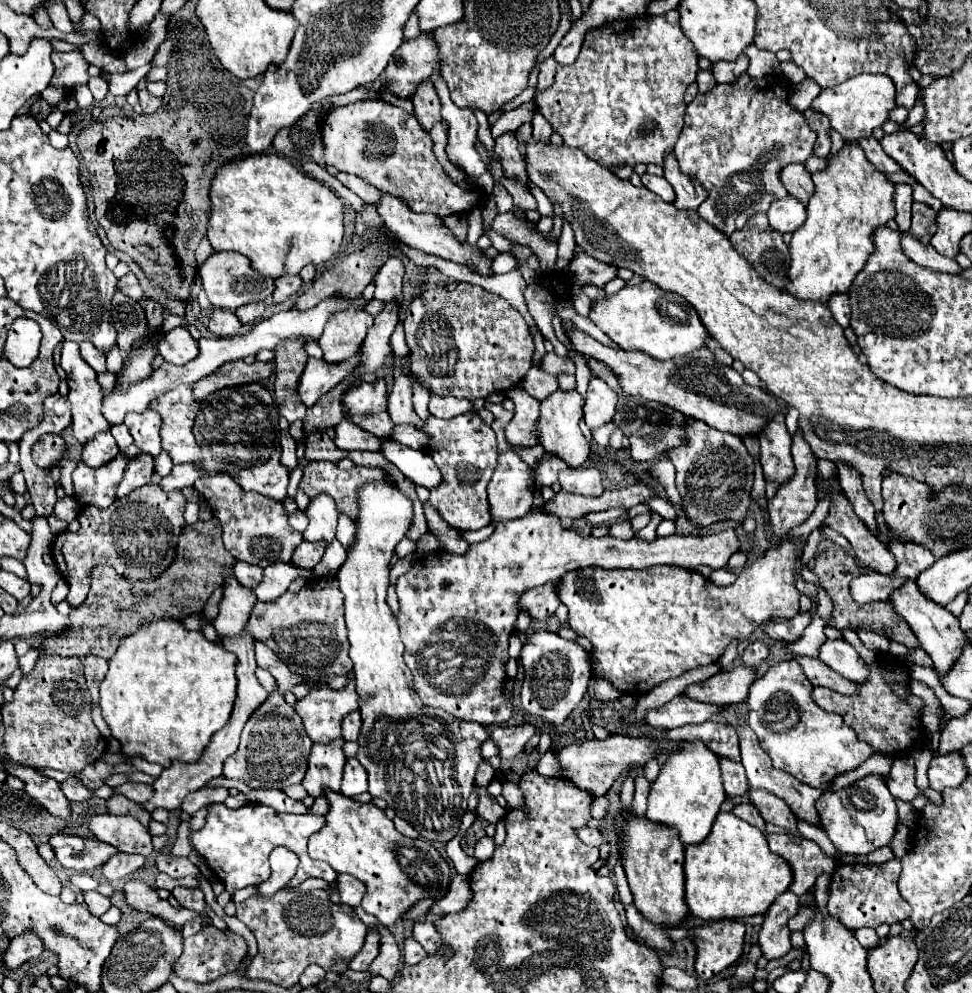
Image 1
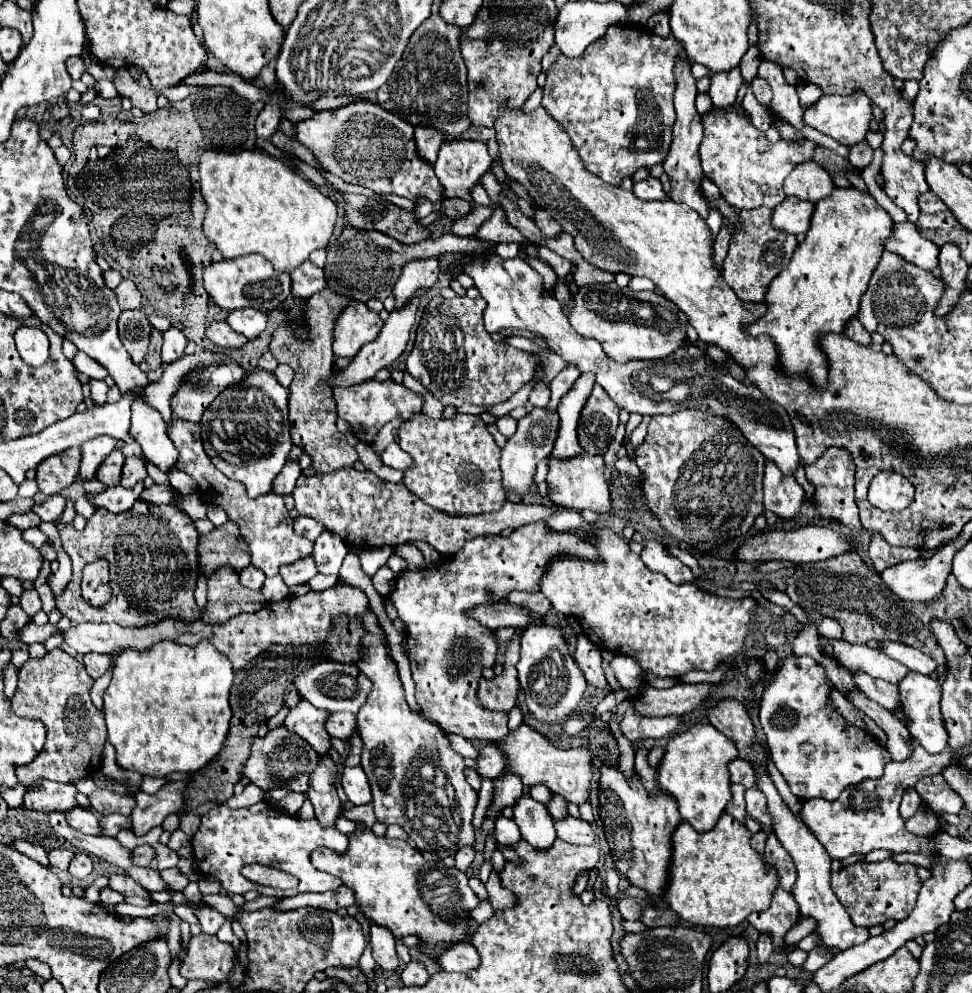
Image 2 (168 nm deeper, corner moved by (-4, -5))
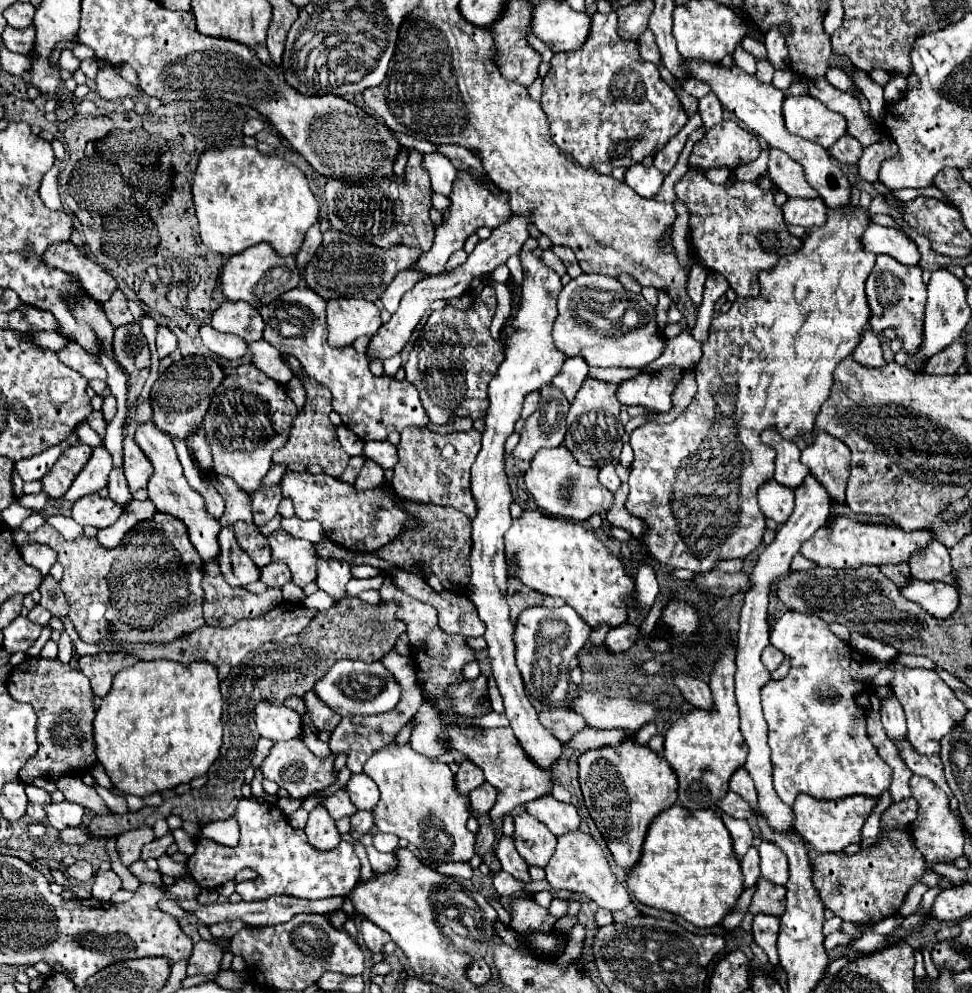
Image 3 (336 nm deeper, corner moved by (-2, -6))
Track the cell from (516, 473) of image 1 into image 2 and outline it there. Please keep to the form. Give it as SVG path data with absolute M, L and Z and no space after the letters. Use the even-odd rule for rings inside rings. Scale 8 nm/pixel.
M533 408L525 418L519 420L517 432L515 436L511 436L501 452L501 472L503 472L503 486L509 492L515 492L519 496L529 492L529 486L533 482L533 474L535 474L535 466L537 462L541 462L543 458L547 458L553 450L555 438L559 432L559 414L557 408L549 410L549 408Z

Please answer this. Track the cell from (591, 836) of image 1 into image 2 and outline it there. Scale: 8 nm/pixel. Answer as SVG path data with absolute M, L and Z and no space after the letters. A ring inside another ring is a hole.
M567 814L561 820L555 820L555 830L557 836L569 844L593 844L595 840L589 822L585 822L583 818L575 818L571 814Z

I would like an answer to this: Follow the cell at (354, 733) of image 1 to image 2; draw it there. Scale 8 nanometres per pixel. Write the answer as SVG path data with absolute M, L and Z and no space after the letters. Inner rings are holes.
M335 712L331 716L327 716L327 732L331 736L337 736L341 740L349 738L351 732L355 730L355 714L347 714L347 712Z

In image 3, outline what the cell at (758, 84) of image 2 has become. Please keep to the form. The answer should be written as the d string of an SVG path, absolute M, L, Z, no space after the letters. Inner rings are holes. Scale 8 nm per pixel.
M757 59L757 73L755 73L755 77L757 77L761 83L769 85L771 79L773 79L773 73L775 73L775 67L773 67L769 61Z

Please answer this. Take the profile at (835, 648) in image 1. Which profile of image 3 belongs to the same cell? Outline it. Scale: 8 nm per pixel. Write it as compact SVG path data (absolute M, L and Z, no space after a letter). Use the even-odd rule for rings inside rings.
M887 695L885 699L881 699L881 721L885 727L885 733L889 735L889 739L903 739L907 735L907 727L905 727L905 713L901 703L897 701L895 695Z

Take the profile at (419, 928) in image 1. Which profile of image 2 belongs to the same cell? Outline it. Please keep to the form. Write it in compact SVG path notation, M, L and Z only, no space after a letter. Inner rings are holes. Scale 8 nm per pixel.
M459 942L459 944L453 944L449 950L445 950L441 956L439 956L439 966L447 972L471 972L471 970L477 970L479 968L479 954L477 950L467 944L467 942Z

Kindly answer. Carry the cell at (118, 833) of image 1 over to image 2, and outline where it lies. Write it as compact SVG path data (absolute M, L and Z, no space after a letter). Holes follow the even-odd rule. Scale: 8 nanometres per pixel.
M75 806L73 810L65 812L65 820L69 826L73 826L75 830L83 832L83 834L93 834L99 836L101 828L99 828L99 820L95 818L95 814L91 814L87 808Z

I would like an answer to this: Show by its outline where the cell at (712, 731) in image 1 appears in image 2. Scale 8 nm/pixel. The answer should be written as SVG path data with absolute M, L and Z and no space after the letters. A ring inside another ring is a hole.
M737 758L729 764L729 772L731 772L731 782L733 784L743 784L745 788L753 788L755 786L755 774L749 766L747 760Z

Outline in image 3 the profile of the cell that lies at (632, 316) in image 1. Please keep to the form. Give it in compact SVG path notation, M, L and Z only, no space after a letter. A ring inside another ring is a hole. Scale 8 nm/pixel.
M581 275L561 289L559 315L553 325L553 341L567 357L583 355L587 365L645 369L667 347L667 337L655 321L655 309L643 307L643 295L623 289L607 275Z

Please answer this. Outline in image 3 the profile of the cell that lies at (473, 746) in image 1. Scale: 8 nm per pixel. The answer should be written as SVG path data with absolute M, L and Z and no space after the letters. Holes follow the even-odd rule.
M393 741L375 751L367 759L363 771L377 783L381 791L381 799L373 807L373 821L379 831L393 833L413 845L419 845L423 823L433 823L437 827L445 827L453 837L451 861L469 861L473 857L475 833L467 829L471 799L455 789L453 771L447 763L427 759L425 755L413 751L409 743L399 745Z

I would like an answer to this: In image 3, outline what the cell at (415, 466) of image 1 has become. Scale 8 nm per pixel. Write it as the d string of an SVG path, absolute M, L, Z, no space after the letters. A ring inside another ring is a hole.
M365 441L363 455L367 455L369 459L375 459L383 469L393 469L399 461L397 447L389 441Z

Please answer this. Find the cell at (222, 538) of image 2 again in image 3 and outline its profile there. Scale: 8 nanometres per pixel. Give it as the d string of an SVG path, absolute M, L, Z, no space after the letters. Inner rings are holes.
M237 521L233 523L235 529L235 539L239 543L239 547L253 559L253 563L257 567L269 565L271 563L271 555L269 555L269 543L265 535L259 535L257 529L245 521Z

